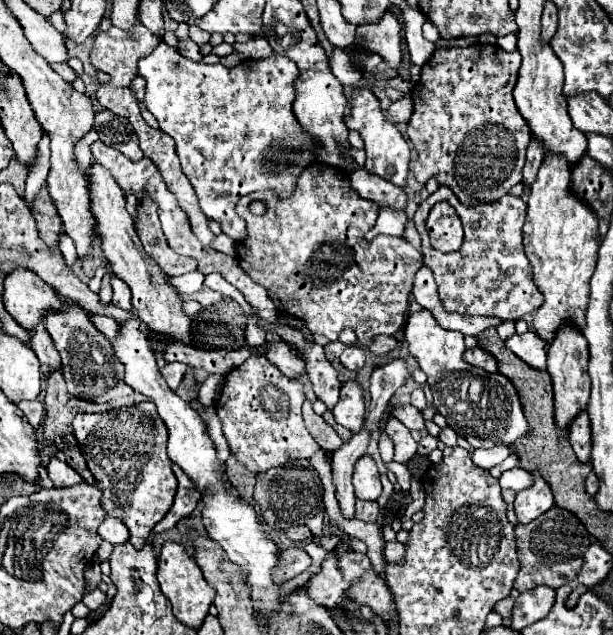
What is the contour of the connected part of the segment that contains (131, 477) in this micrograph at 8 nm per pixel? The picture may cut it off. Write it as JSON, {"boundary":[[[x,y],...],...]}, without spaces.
{"boundary":[[[138,403],[130,407],[112,409],[98,415],[76,415],[74,417],[74,435],[86,457],[88,469],[94,473],[98,487],[102,489],[102,507],[108,515],[114,515],[126,523],[130,529],[130,543],[136,549],[142,549],[154,525],[168,513],[176,495],[176,477],[172,471],[172,461],[166,453],[166,425],[156,413],[154,403]]]}

